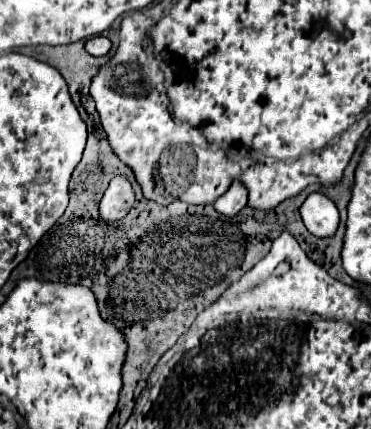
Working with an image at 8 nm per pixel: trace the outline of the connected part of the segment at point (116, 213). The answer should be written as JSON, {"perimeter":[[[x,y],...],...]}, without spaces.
{"perimeter":[[[114,177],[100,201],[100,219],[114,223],[128,215],[134,205],[134,191],[126,177]]]}

